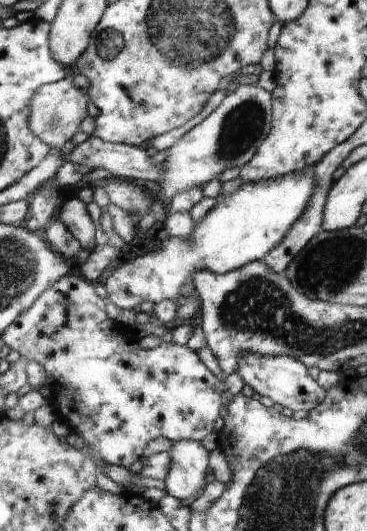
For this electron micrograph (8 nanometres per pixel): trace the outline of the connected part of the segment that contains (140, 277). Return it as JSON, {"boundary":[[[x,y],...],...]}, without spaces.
{"boundary":[[[308,168],[299,174],[287,174],[258,182],[246,182],[238,187],[232,195],[224,197],[220,194],[214,209],[210,209],[202,221],[196,222],[188,238],[169,238],[159,242],[157,248],[138,255],[132,261],[124,261],[120,267],[106,279],[107,299],[116,307],[124,310],[139,309],[141,303],[150,301],[156,306],[165,300],[178,302],[180,290],[193,281],[197,272],[213,272],[218,276],[240,270],[246,264],[261,262],[287,237],[292,227],[303,217],[315,193],[315,171]]]}

